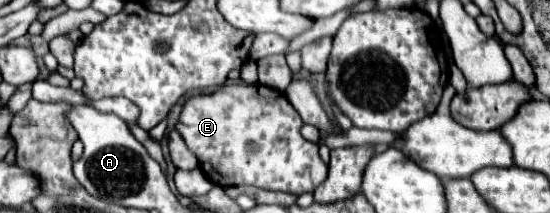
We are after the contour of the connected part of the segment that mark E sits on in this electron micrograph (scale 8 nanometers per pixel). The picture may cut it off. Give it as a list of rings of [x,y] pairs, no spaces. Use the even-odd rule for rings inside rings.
[[[231,83],[221,85],[215,93],[193,95],[185,99],[175,129],[181,133],[185,145],[195,153],[201,171],[211,183],[221,187],[253,185],[259,189],[277,189],[299,197],[303,193],[315,191],[315,187],[319,187],[327,177],[327,165],[319,157],[319,147],[305,141],[299,133],[303,125],[303,119],[281,91],[275,91],[261,83]]]

